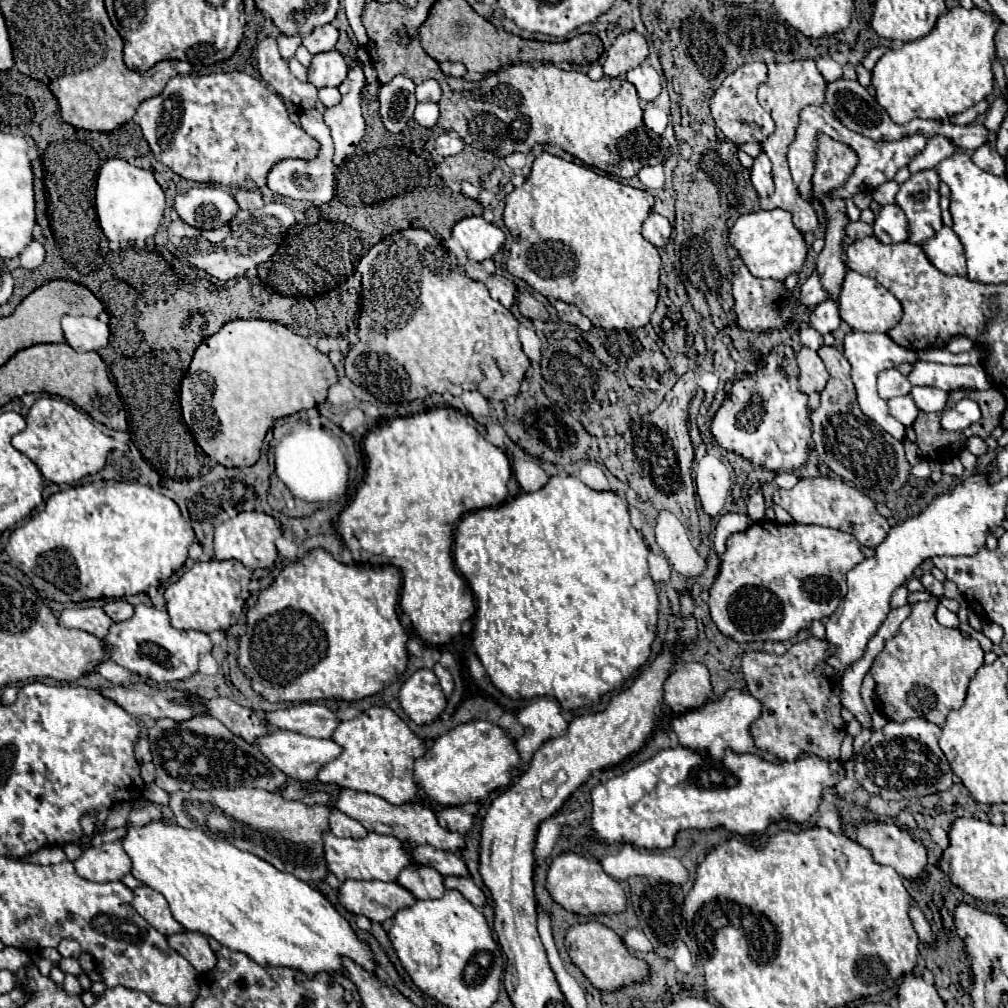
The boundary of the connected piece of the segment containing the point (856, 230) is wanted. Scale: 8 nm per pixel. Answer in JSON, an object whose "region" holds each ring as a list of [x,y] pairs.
{"region":[[[850,222],[850,224],[846,226],[846,232],[848,232],[848,236],[854,238],[854,240],[860,240],[860,238],[866,238],[866,236],[872,236],[872,234],[874,234],[872,226],[870,226],[870,224],[864,224],[864,222]]]}

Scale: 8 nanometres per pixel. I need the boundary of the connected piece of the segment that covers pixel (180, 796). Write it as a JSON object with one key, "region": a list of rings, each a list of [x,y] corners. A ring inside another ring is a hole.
{"region":[[[210,788],[210,790],[190,790],[190,792],[172,792],[170,810],[174,812],[176,824],[184,828],[198,828],[214,838],[226,838],[240,846],[240,850],[252,850],[260,854],[266,862],[272,862],[278,870],[288,870],[304,882],[324,880],[328,874],[322,850],[322,830],[328,830],[330,806],[308,806],[298,800],[284,800],[278,792],[266,792],[256,788]],[[212,812],[222,812],[230,822],[228,830],[210,826],[208,816]]]}

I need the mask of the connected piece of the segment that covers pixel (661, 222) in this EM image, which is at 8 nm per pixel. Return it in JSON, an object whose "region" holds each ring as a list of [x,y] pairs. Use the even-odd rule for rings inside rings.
{"region":[[[654,212],[646,218],[646,222],[642,226],[642,236],[650,244],[654,244],[656,248],[664,248],[668,244],[668,240],[670,240],[670,234],[672,234],[670,222],[664,216],[654,214]]]}

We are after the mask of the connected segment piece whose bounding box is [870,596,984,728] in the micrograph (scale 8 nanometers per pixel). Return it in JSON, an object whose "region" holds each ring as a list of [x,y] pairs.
{"region":[[[930,596],[930,600],[914,604],[910,616],[900,624],[898,634],[894,638],[886,640],[882,652],[872,662],[870,674],[874,676],[874,682],[876,682],[874,692],[876,692],[876,696],[880,696],[882,712],[888,720],[904,722],[910,718],[926,718],[928,722],[934,722],[942,728],[946,714],[964,704],[968,682],[976,674],[976,670],[984,664],[984,652],[982,652],[982,646],[978,640],[964,638],[960,634],[960,630],[944,628],[938,624],[934,600],[938,600],[938,598]]]}

